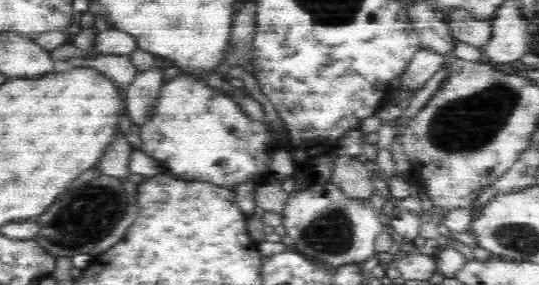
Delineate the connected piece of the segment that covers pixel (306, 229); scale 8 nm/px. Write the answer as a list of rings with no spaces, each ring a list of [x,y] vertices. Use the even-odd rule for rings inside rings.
[[[327,181],[291,194],[282,212],[282,225],[286,236],[295,240],[295,250],[307,254],[309,260],[327,266],[343,266],[353,262],[362,264],[377,252],[375,239],[387,230],[379,217],[373,205],[348,198],[338,186]]]

